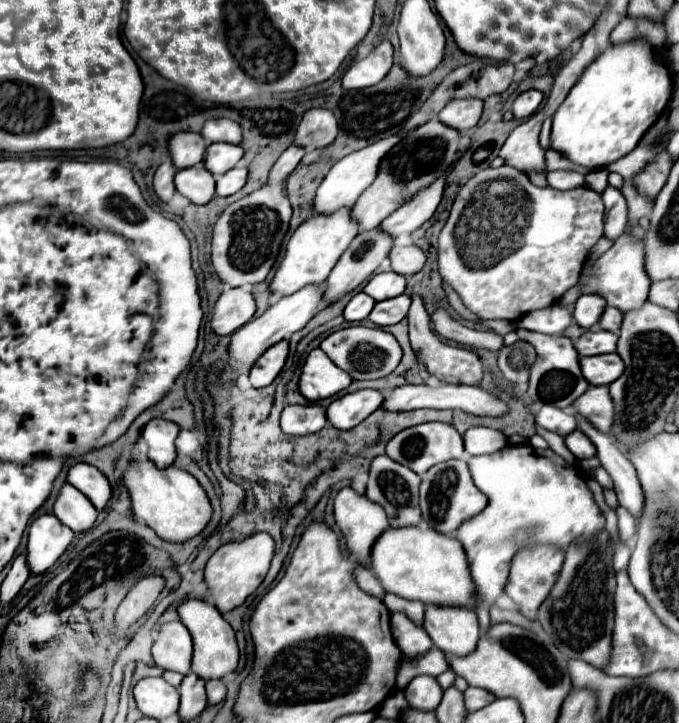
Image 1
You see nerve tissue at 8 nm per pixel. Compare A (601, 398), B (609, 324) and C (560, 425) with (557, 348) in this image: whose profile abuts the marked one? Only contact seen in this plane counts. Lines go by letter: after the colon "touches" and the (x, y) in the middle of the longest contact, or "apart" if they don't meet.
A: touches (578, 396)
B: apart
C: touches (554, 406)

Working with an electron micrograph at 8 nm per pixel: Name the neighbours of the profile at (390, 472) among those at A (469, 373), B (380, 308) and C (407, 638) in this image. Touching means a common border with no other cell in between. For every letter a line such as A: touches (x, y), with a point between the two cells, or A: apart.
A: apart
B: apart
C: apart

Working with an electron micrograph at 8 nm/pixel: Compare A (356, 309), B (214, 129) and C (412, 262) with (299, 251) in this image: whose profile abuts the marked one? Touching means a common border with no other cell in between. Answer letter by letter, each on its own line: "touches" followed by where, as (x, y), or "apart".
A: apart
B: apart
C: apart

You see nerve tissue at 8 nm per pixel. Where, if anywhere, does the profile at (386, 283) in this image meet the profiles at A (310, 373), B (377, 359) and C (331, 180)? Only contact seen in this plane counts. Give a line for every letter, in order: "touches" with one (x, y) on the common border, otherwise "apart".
A: apart
B: apart
C: apart

